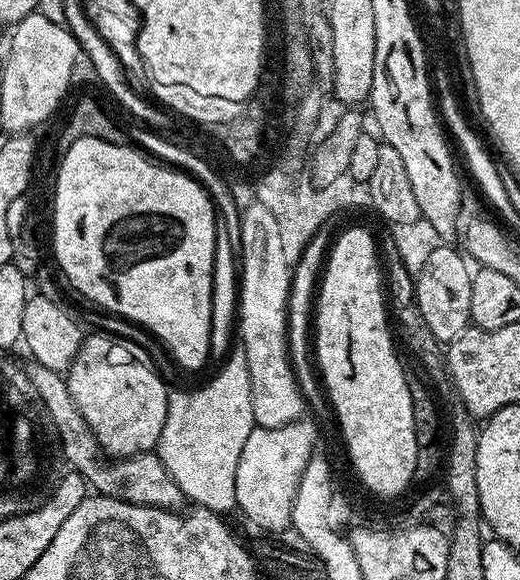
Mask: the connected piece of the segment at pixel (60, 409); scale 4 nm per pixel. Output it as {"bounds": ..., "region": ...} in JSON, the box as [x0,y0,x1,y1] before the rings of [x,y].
{"bounds":[25,361,185,511],"region":[[[31,361],[28,364],[25,367],[27,375],[40,394],[43,409],[48,411],[57,427],[57,443],[63,446],[63,455],[68,463],[66,466],[72,471],[79,472],[86,479],[87,486],[92,492],[117,501],[146,507],[160,507],[166,511],[174,511],[184,506],[182,505],[185,503],[183,491],[177,485],[177,481],[173,481],[173,477],[159,460],[158,454],[105,457],[97,437],[89,429],[85,417],[79,412],[69,393],[66,378],[58,371],[45,369],[45,365],[40,363]]]}

